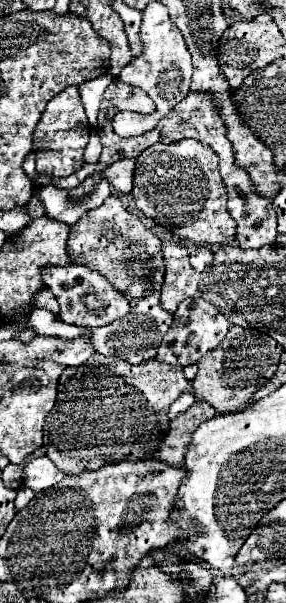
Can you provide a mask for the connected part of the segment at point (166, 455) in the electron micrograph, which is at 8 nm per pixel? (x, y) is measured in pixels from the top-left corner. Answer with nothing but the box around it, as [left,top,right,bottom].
[157,404,217,466]

